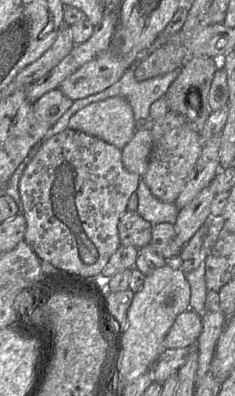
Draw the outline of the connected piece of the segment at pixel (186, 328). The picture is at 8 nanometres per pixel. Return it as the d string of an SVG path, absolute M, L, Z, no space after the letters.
M188 309L180 313L164 339L164 348L184 348L195 346L202 332L202 317Z

